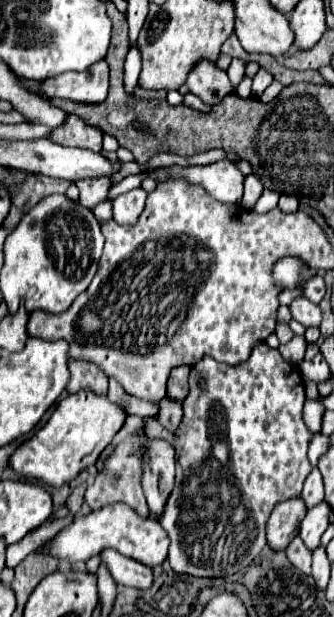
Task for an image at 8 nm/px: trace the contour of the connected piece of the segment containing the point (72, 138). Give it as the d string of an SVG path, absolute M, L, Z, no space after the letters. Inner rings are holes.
M69 115L65 125L53 129L51 133L53 141L65 141L65 145L75 145L83 147L89 151L101 151L101 141L103 133L91 125L85 125L79 117Z

